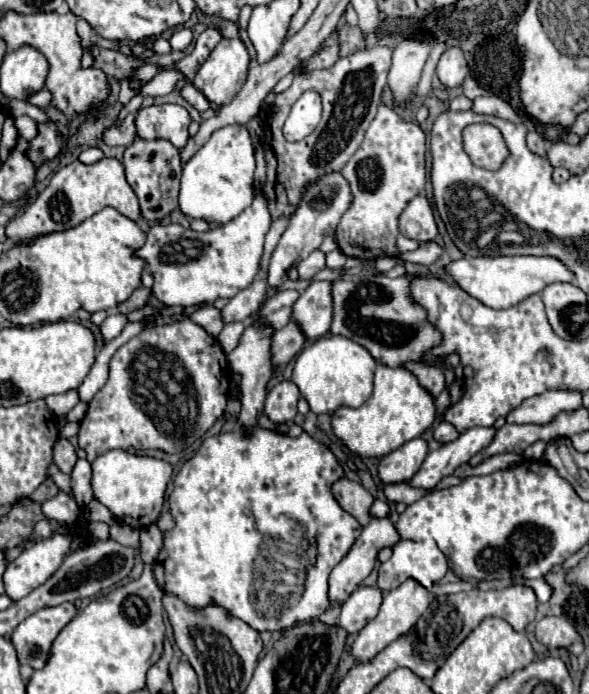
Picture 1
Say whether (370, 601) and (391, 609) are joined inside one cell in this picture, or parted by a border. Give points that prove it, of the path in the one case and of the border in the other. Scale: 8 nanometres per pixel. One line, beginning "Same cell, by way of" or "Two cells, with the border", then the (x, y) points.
Two cells, with the border (358, 635), (360, 630), (372, 618), (378, 615), (382, 605), (383, 593)

